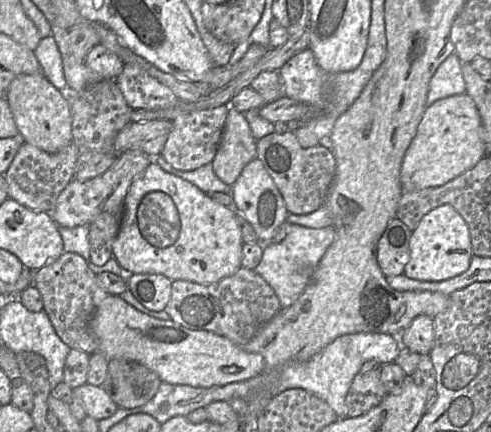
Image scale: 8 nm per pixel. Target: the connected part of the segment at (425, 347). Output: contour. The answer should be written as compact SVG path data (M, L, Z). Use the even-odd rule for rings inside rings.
M428 315L416 316L404 329L399 340L405 346L418 354L430 354L435 341L434 318Z

